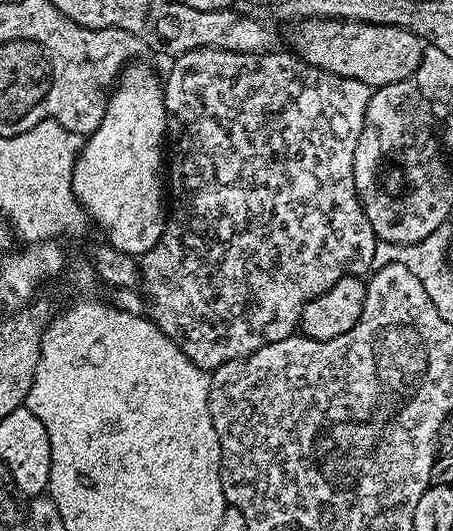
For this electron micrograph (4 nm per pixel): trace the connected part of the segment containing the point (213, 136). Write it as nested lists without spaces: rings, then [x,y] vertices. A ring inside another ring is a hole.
[[[203,47],[202,49],[194,49],[190,53],[182,53],[175,56],[171,60],[172,68],[168,71],[168,79],[163,80],[164,85],[164,104],[166,105],[166,113],[168,114],[168,134],[167,142],[170,144],[170,171],[172,167],[172,179],[170,175],[170,210],[167,212],[164,221],[164,232],[158,241],[158,245],[154,245],[152,251],[148,251],[145,255],[139,256],[140,265],[140,282],[144,296],[144,306],[146,308],[147,318],[155,323],[158,329],[162,329],[162,333],[166,333],[166,337],[170,337],[170,341],[174,341],[174,345],[178,345],[178,349],[182,349],[182,353],[186,353],[186,357],[190,357],[190,361],[194,361],[194,365],[198,365],[202,370],[209,373],[216,368],[226,365],[235,359],[246,359],[258,349],[262,349],[271,343],[282,341],[286,337],[290,337],[300,326],[300,318],[302,317],[302,309],[310,301],[314,301],[314,297],[318,297],[322,293],[326,293],[326,289],[333,287],[339,279],[343,279],[345,275],[363,276],[375,264],[376,261],[376,244],[378,242],[374,229],[370,225],[370,221],[366,217],[366,213],[360,204],[360,198],[356,196],[356,186],[354,185],[354,149],[358,149],[358,137],[362,133],[362,125],[366,117],[366,109],[368,102],[372,100],[373,88],[367,87],[362,81],[354,81],[350,77],[342,77],[335,75],[329,71],[323,71],[317,67],[311,67],[309,63],[297,57],[295,54],[287,53],[283,55],[280,49],[273,49],[267,53],[255,55],[254,53],[238,53],[237,51],[227,51],[226,49],[214,49],[213,47]]]

